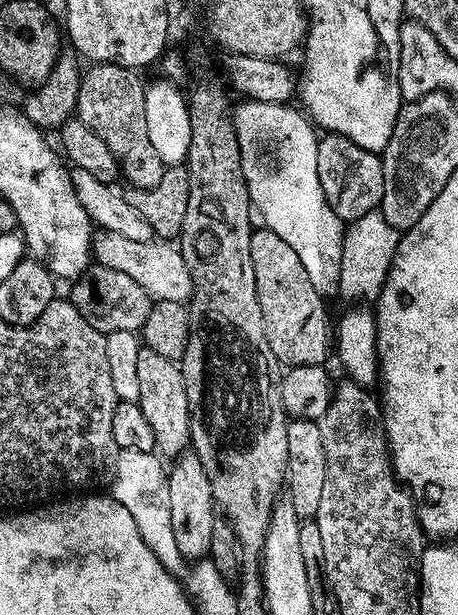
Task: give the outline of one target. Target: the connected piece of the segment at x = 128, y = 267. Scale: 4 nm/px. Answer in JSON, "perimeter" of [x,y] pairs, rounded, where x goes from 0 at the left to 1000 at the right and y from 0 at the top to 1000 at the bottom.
{"perimeter":[[[221,376],[203,390],[210,426],[273,444],[332,481],[336,488],[362,486],[404,493],[421,485],[421,452],[400,424],[393,407],[369,392],[286,392],[260,379]]]}

